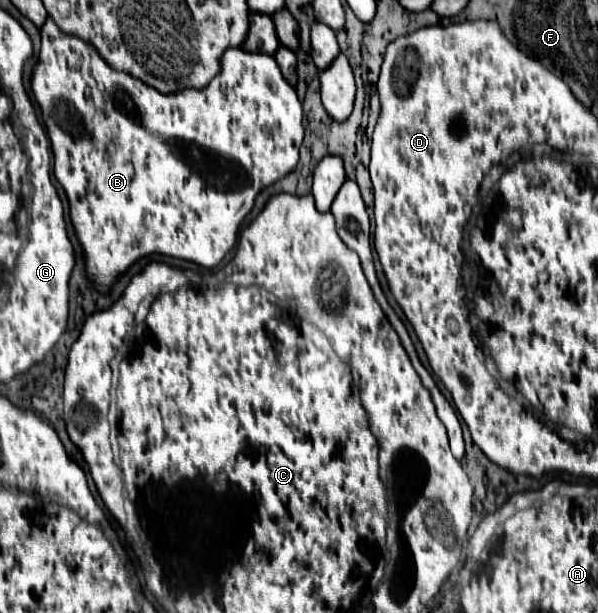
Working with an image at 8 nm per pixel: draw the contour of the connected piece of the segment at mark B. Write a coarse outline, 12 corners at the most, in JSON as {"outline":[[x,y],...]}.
{"outline":[[48,16],[30,88],[86,278],[214,268],[302,104],[230,48],[162,94]]}

